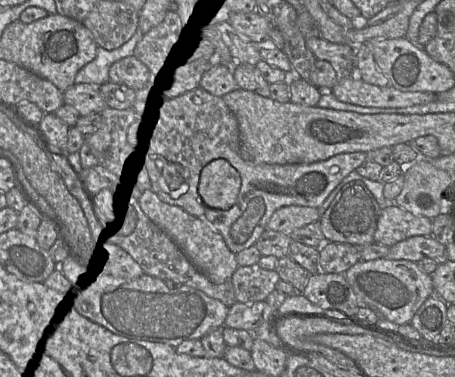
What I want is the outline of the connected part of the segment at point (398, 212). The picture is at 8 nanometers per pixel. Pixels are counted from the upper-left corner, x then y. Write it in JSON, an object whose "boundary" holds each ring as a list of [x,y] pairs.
{"boundary":[[[399,206],[382,209],[374,234],[375,243],[388,247],[412,236],[431,236],[432,219],[416,216]]]}

